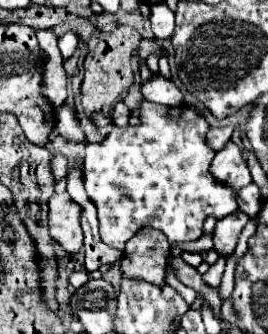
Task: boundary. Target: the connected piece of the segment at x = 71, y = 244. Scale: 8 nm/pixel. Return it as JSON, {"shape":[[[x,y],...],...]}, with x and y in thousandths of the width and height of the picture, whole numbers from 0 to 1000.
{"shape":[[[198,581],[183,593],[183,701],[265,766],[310,737],[295,647],[302,617],[280,617],[257,581]]]}

